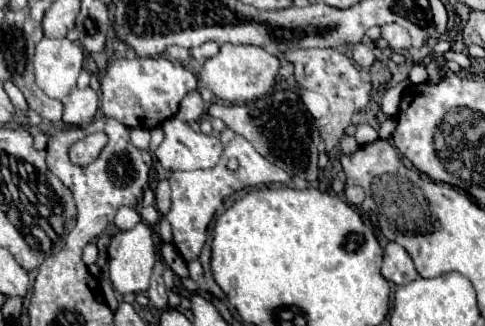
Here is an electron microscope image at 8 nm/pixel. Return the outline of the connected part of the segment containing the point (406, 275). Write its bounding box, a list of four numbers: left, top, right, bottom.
[382,243,418,285]

